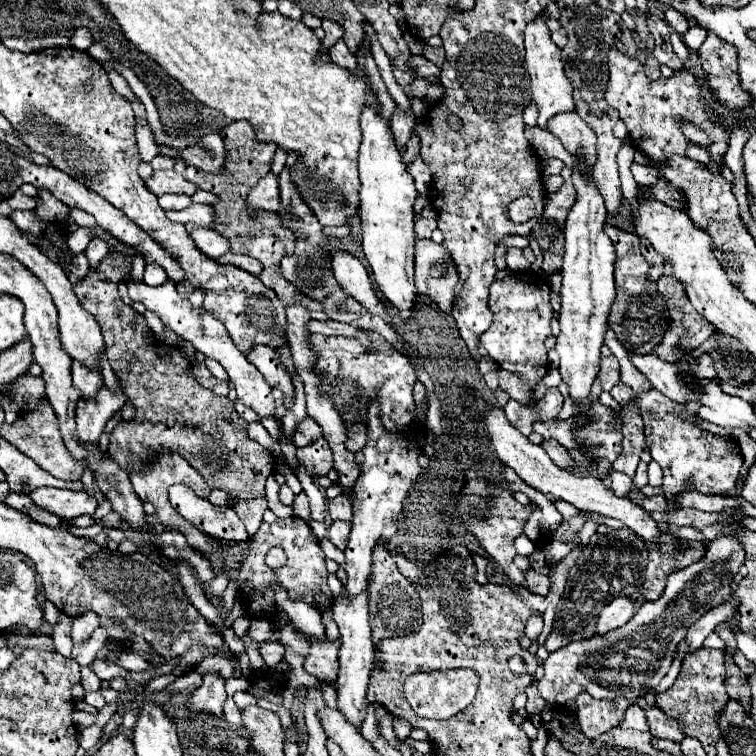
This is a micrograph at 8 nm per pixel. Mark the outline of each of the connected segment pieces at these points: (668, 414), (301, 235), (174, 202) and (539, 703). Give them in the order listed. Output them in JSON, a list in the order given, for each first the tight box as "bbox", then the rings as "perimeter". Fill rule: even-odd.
[{"bbox":[638,390,744,510],"perimeter":[[[648,390],[638,396],[638,406],[644,420],[646,446],[652,454],[652,460],[660,464],[664,474],[662,488],[670,510],[680,508],[676,498],[688,490],[696,490],[702,494],[710,494],[710,492],[726,494],[730,488],[734,488],[738,470],[742,468],[744,460],[742,456],[732,452],[730,438],[706,434],[690,422],[696,416],[694,408],[698,408],[698,404],[680,406],[674,404],[672,400],[666,400],[662,392]]]},{"bbox":[278,156,400,348],"perimeter":[[[294,156],[288,158],[286,168],[282,170],[282,174],[278,176],[278,188],[280,188],[280,222],[284,228],[294,232],[296,238],[296,246],[292,254],[284,254],[280,260],[280,272],[282,276],[294,286],[298,288],[298,292],[322,302],[324,306],[324,314],[328,316],[328,320],[334,322],[344,322],[350,326],[358,326],[364,330],[374,330],[380,332],[382,336],[386,336],[390,342],[394,342],[394,348],[400,348],[400,336],[378,316],[378,314],[370,314],[364,306],[360,306],[334,278],[334,270],[332,270],[332,252],[344,252],[344,246],[340,242],[340,238],[336,236],[328,236],[322,232],[322,226],[318,224],[318,220],[314,220],[310,208],[306,208],[306,202],[300,198],[298,190],[294,188],[294,184],[290,184],[290,164],[294,164]]]},{"bbox":[158,194,190,210],"perimeter":[[[164,194],[158,196],[158,204],[162,204],[164,210],[182,210],[190,206],[190,196],[182,196],[182,194]]]},{"bbox":[526,684,546,716],"perimeter":[[[530,684],[530,688],[526,690],[526,696],[528,696],[528,704],[526,704],[526,712],[532,716],[532,714],[538,714],[542,712],[544,706],[546,706],[546,700],[538,694],[536,690],[536,684]],[[532,688],[532,690],[530,690]]]}]

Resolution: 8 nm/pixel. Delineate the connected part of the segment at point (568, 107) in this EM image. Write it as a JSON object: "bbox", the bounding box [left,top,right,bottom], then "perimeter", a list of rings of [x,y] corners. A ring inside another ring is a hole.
{"bbox":[526,16,574,128],"perimeter":[[[546,16],[536,18],[532,24],[526,26],[526,70],[532,82],[532,98],[538,104],[538,126],[548,128],[548,120],[558,112],[572,112],[574,98],[572,98],[572,84],[564,74],[564,66],[560,60],[560,48],[550,40],[550,30],[546,26]]]}

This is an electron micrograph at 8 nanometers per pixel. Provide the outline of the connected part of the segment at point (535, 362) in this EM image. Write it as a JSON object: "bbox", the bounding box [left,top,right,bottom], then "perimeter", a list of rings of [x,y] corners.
{"bbox":[480,274,552,386],"perimeter":[[[516,274],[494,282],[490,286],[490,310],[494,314],[492,326],[480,336],[482,346],[488,350],[490,358],[498,362],[500,368],[520,374],[526,382],[536,386],[548,368],[544,340],[550,336],[552,306],[550,306],[550,286],[536,276],[522,280]]]}

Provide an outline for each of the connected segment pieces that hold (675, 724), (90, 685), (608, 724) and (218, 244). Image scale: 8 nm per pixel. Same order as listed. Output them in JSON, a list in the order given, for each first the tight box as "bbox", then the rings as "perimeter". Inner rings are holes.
[{"bbox":[646,707,686,742],"perimeter":[[[647,707],[646,716],[648,716],[648,724],[650,724],[650,734],[654,738],[672,740],[672,742],[682,742],[686,738],[682,724],[676,718],[668,718],[660,708]]]},{"bbox":[80,666,100,693],"perimeter":[[[82,666],[80,668],[80,674],[82,674],[82,684],[84,684],[85,693],[100,690],[100,680],[98,680],[98,676],[88,666]]]},{"bbox":[576,692,628,740],"perimeter":[[[581,692],[576,696],[576,708],[578,708],[576,716],[582,734],[594,740],[624,720],[628,700],[626,698],[598,700],[588,692]]]},{"bbox":[184,224,228,258],"perimeter":[[[184,224],[186,232],[190,234],[190,238],[194,240],[196,248],[210,256],[210,258],[218,258],[222,256],[224,252],[228,252],[228,244],[226,244],[226,238],[224,236],[218,236],[218,232],[210,230],[210,228],[202,228],[202,226],[194,226],[194,224]]]}]

